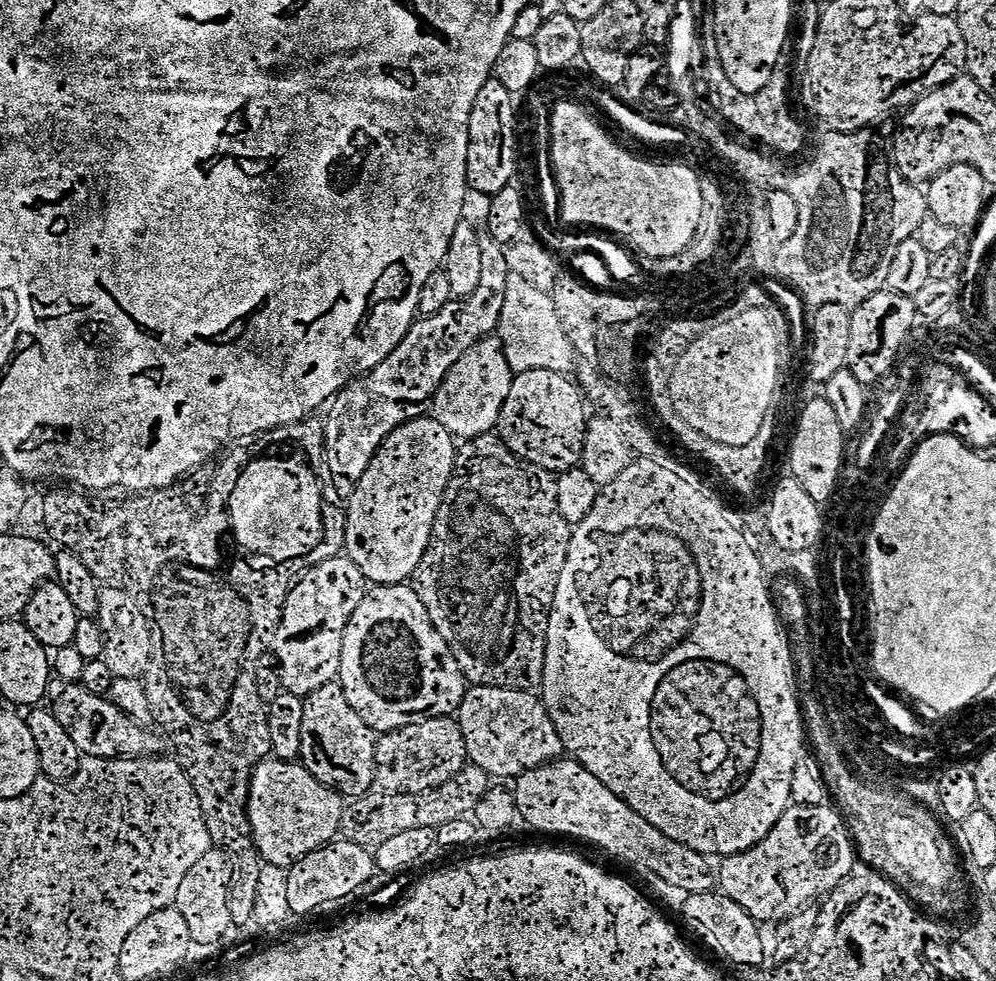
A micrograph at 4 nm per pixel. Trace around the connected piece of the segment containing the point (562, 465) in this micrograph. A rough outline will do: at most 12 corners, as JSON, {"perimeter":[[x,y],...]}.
{"perimeter":[[515,373],[498,435],[559,474],[581,467],[590,416],[579,384]]}

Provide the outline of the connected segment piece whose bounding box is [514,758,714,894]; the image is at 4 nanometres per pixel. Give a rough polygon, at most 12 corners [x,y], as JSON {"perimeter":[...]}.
{"perimeter":[[577,760],[515,777],[519,819],[597,844],[680,894],[709,857],[639,816]]}

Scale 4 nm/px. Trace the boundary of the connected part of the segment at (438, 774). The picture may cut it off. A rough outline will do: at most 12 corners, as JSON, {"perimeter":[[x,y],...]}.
{"perimeter":[[452,718],[383,733],[376,784],[429,792],[469,763]]}

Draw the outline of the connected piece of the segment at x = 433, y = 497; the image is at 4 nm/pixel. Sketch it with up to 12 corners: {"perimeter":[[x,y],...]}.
{"perimeter":[[419,416],[347,501],[344,548],[369,585],[416,575],[458,441]]}

